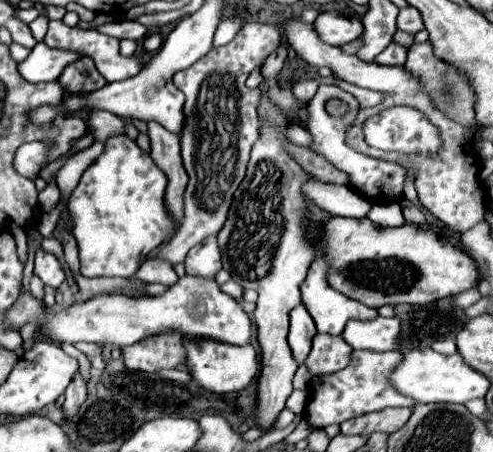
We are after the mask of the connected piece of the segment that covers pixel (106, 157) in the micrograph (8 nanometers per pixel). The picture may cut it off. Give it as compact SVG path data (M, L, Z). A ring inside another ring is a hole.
M125 134L105 140L103 152L83 172L67 204L83 276L131 278L147 256L179 230L165 208L165 188L167 176L155 168L151 154L143 152L135 140Z

